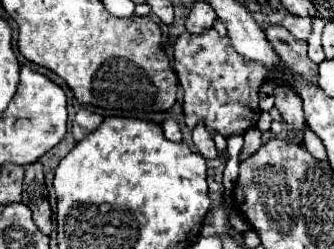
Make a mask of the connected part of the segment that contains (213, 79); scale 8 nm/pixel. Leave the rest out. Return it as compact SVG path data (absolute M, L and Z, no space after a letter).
M213 28L199 36L183 32L175 40L173 58L173 68L185 92L183 112L187 128L193 130L199 122L203 122L211 136L235 136L245 134L249 128L255 128L261 116L257 94L269 76L261 62L237 54L231 40L227 36L219 36Z

